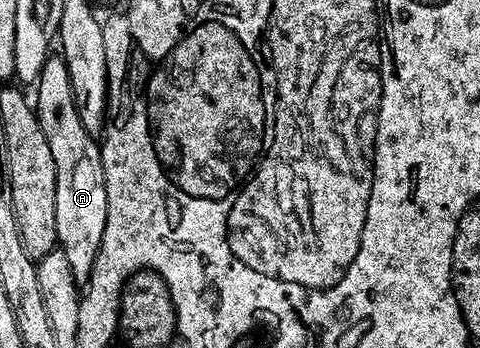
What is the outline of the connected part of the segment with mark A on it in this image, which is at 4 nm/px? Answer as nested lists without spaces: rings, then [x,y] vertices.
[[[52,53],[48,59],[51,63],[45,61],[34,88],[33,106],[36,117],[41,121],[41,130],[45,132],[45,141],[49,141],[53,169],[57,171],[57,247],[65,253],[76,282],[83,285],[91,276],[95,255],[105,233],[105,169],[96,136],[81,125],[81,117],[73,101],[73,85],[69,85],[69,69],[62,54]]]

